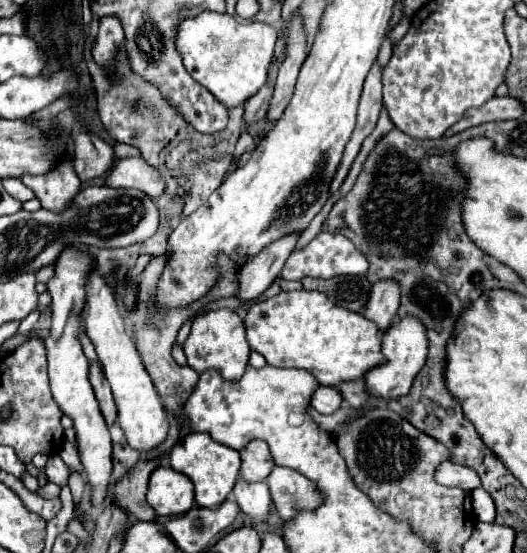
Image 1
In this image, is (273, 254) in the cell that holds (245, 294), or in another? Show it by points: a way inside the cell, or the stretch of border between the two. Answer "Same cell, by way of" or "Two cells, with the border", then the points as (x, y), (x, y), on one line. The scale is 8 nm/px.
Same cell, by way of (262, 275)

